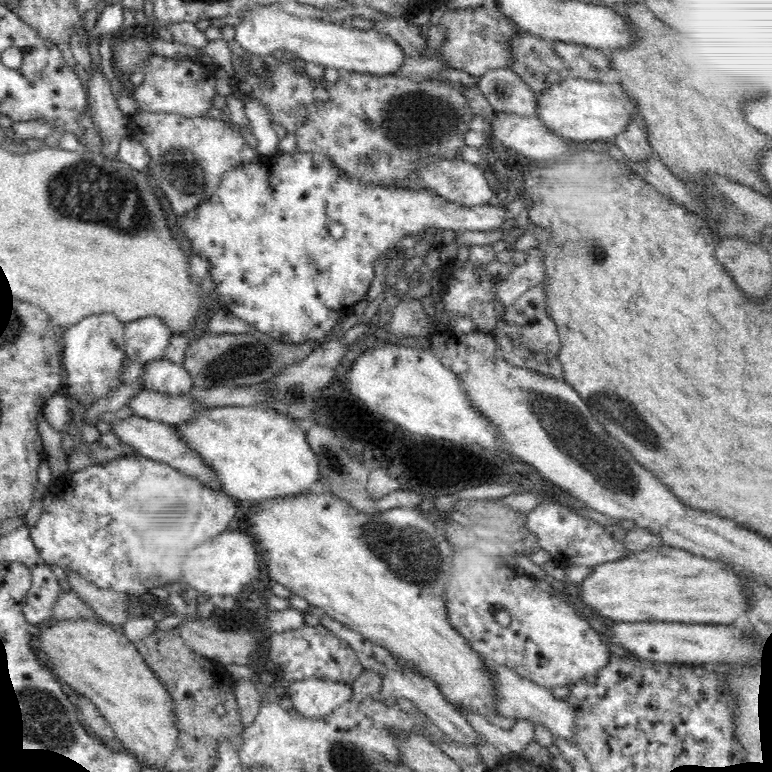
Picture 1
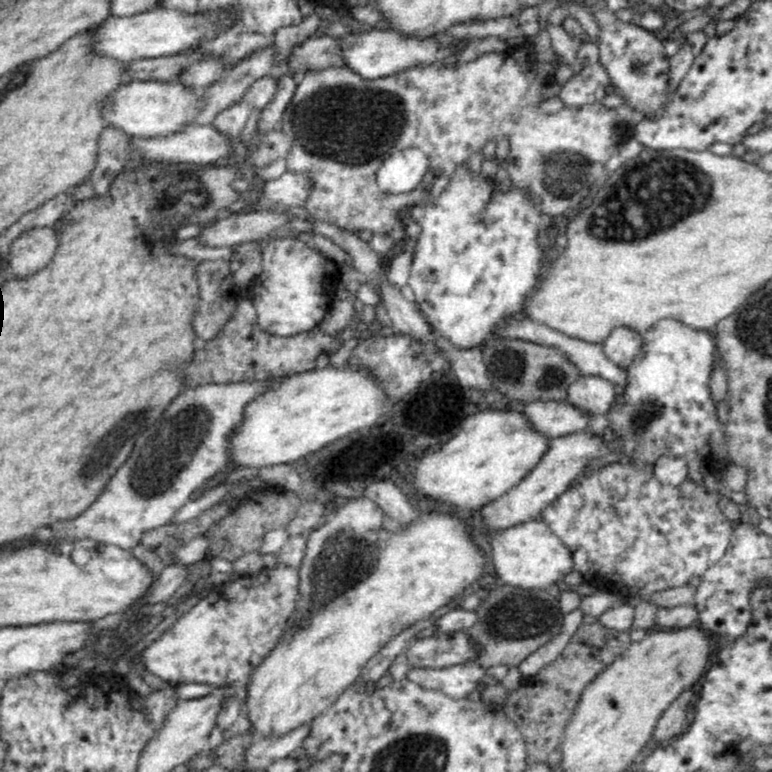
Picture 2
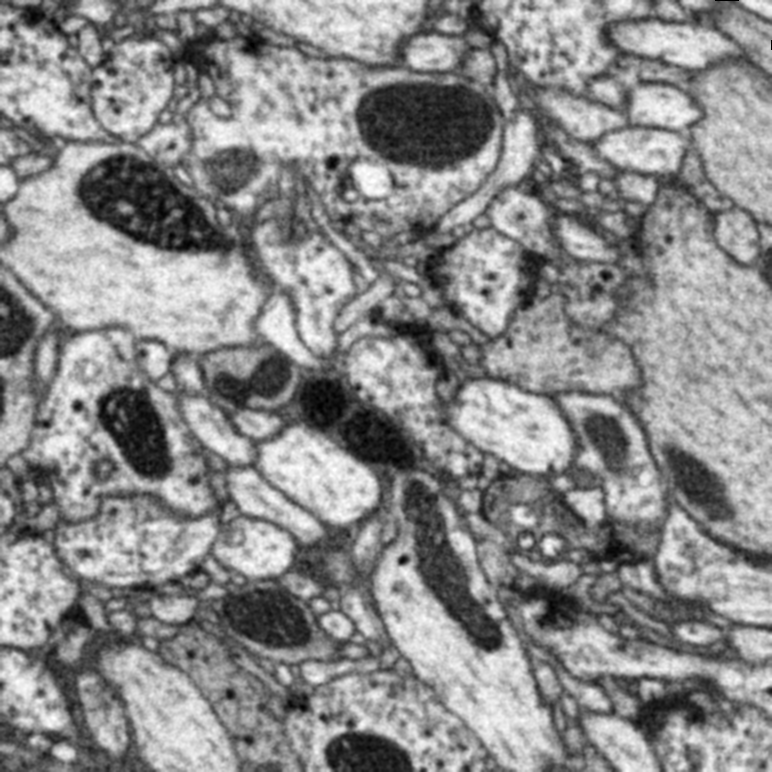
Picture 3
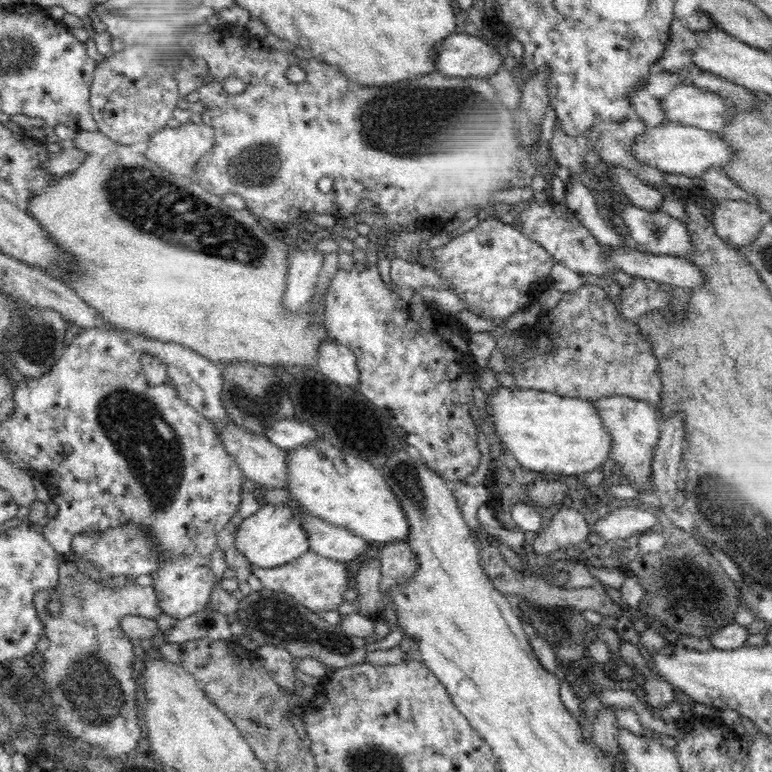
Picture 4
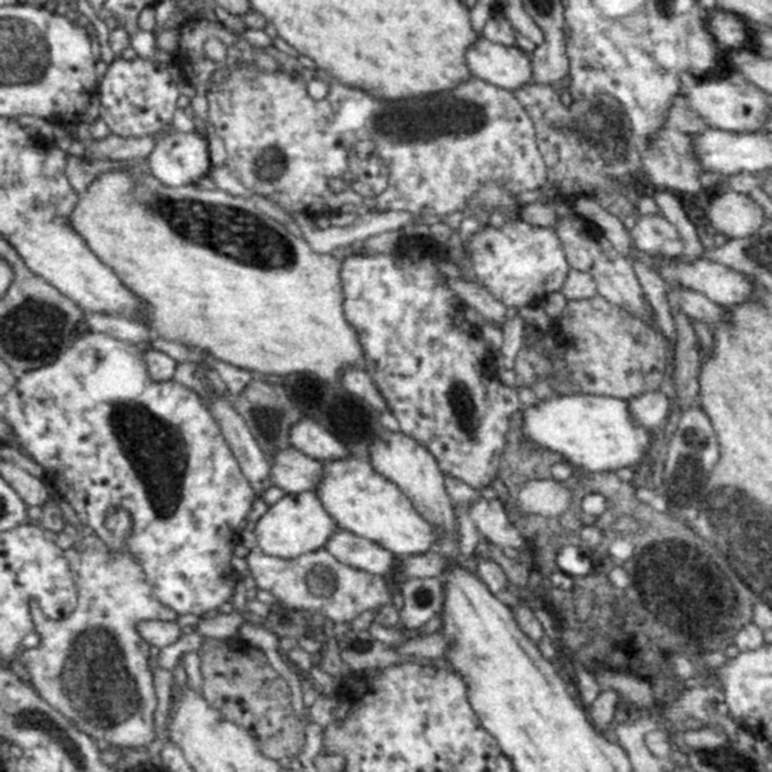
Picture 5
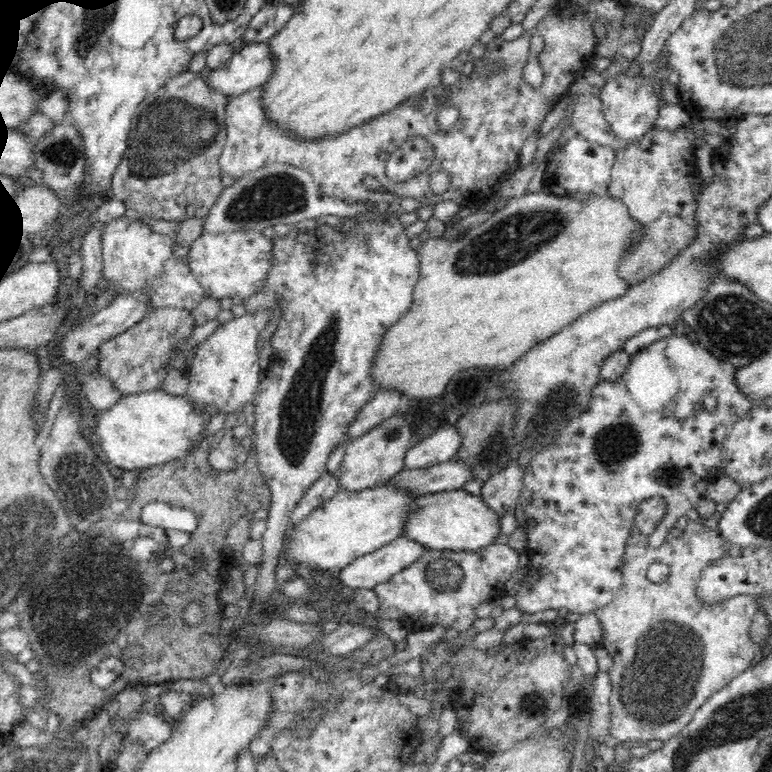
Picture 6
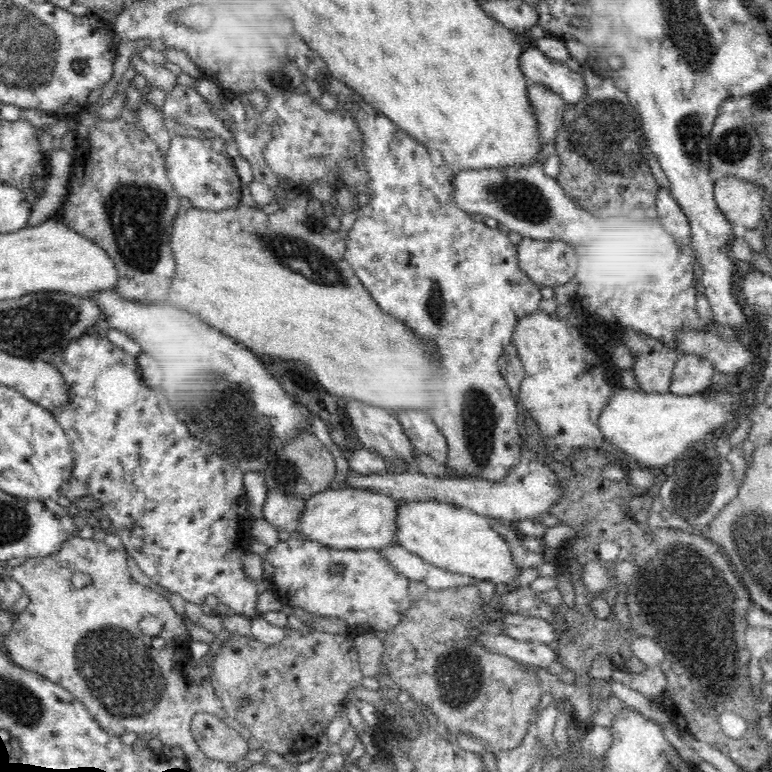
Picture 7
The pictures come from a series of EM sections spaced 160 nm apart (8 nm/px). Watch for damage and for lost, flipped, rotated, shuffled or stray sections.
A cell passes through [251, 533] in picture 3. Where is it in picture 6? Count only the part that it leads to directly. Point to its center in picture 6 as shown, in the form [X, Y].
[453, 520]

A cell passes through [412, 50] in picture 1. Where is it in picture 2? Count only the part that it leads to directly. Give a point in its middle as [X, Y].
[315, 54]

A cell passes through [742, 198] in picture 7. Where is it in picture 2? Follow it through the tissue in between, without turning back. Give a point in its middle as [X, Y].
[30, 252]

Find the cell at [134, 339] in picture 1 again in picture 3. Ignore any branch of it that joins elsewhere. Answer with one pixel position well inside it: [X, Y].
[155, 359]

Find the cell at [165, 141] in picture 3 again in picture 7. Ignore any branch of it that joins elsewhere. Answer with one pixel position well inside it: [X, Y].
[211, 181]

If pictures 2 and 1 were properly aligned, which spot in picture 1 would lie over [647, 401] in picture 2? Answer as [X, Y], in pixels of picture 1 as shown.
[124, 401]

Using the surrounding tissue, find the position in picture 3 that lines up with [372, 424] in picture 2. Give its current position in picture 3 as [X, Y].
[399, 424]

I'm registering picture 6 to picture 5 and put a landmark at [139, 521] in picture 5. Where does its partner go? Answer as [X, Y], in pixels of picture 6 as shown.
[632, 521]

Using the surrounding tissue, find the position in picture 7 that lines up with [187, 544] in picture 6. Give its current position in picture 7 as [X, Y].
[584, 544]

